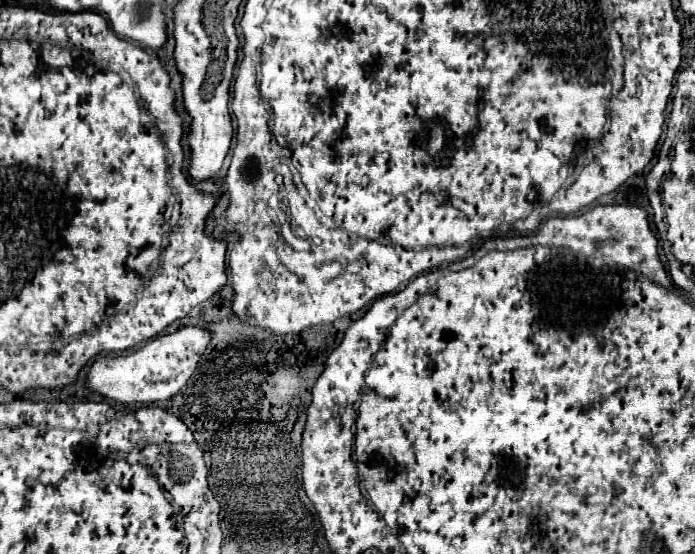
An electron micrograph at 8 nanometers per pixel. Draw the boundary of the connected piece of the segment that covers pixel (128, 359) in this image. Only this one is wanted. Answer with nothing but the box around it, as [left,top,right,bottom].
[88,327,212,407]

